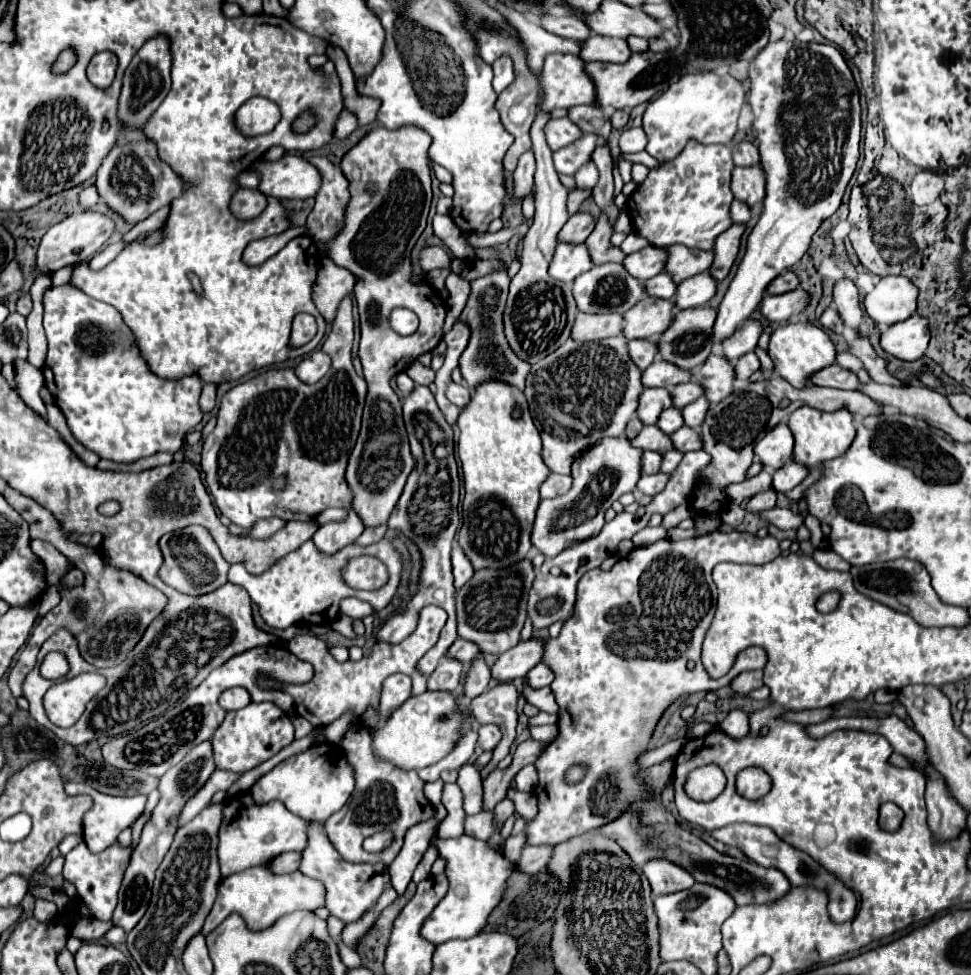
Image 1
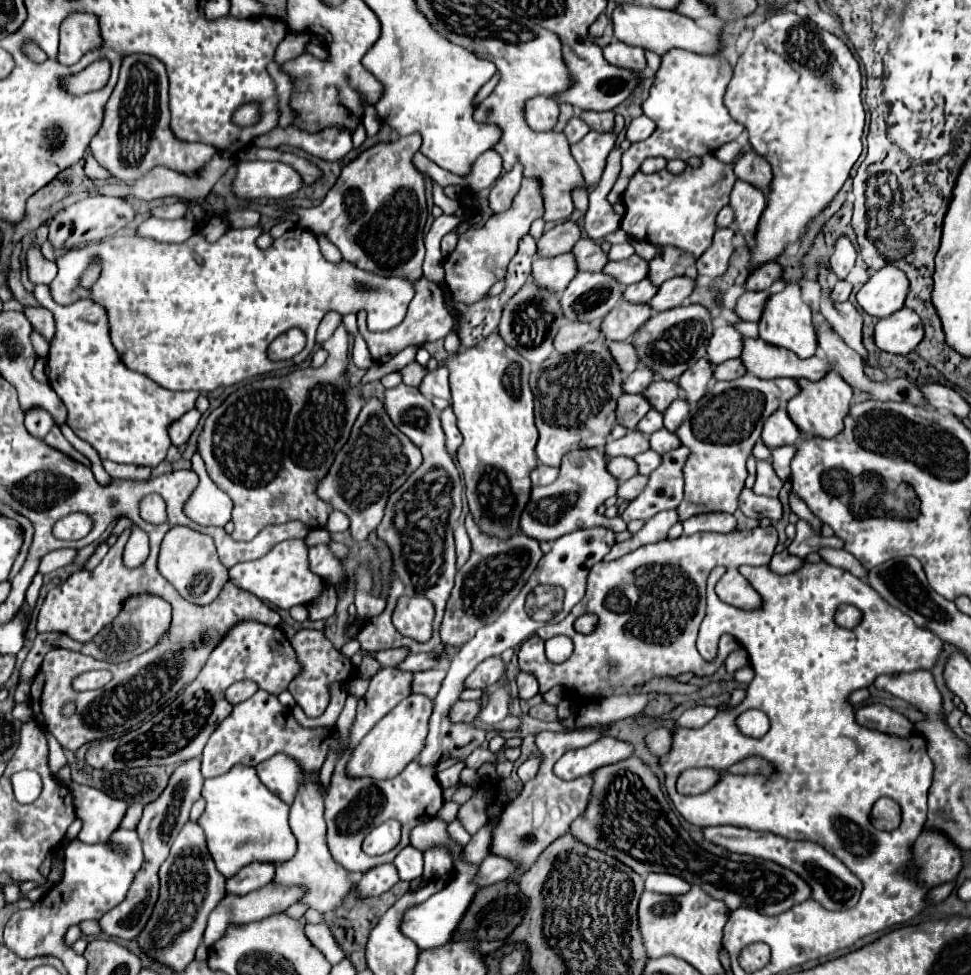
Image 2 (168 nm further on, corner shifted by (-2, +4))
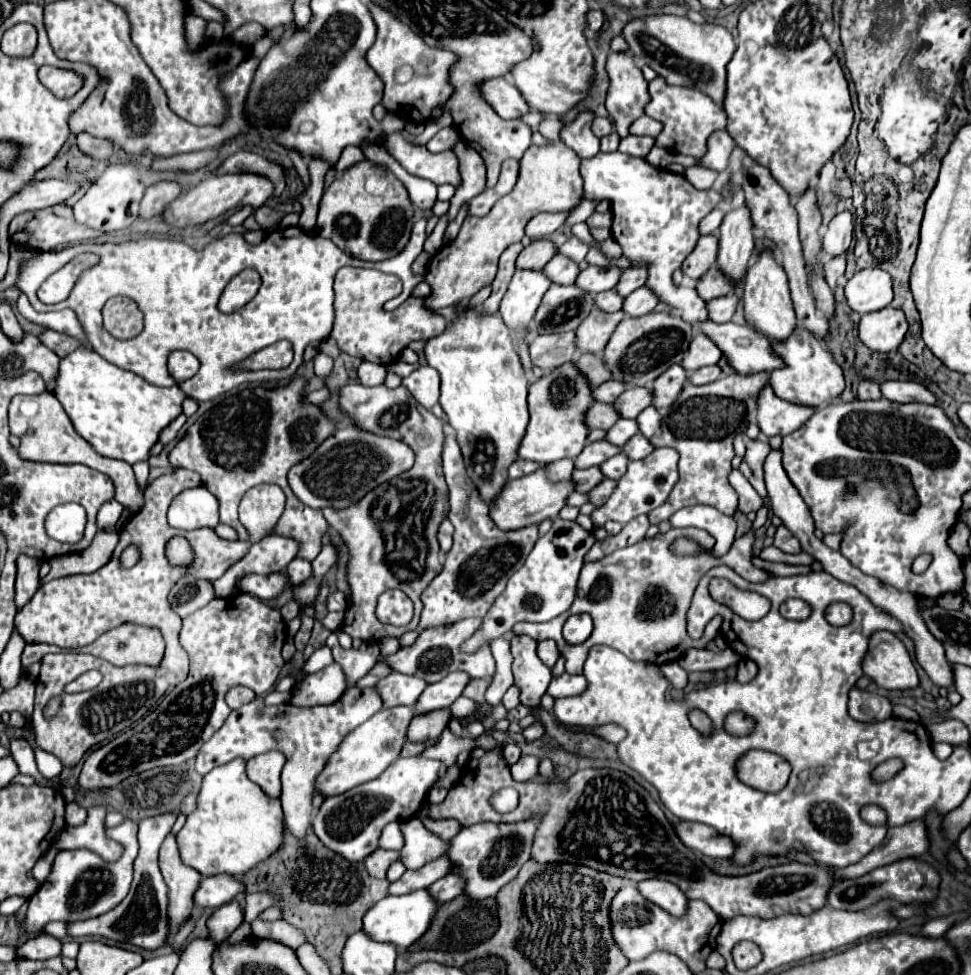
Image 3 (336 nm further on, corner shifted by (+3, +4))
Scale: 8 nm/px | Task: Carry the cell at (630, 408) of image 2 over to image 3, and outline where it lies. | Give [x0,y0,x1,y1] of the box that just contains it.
[585,403,617,429]

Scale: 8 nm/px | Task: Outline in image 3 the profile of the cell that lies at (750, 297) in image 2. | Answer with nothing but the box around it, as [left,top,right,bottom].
[707,293,739,323]

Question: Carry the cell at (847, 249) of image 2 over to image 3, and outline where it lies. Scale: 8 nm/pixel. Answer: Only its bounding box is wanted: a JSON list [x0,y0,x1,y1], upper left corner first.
[823,211,853,257]

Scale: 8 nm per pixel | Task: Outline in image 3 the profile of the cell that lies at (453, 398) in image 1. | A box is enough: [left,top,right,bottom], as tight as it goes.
[401,365,439,409]

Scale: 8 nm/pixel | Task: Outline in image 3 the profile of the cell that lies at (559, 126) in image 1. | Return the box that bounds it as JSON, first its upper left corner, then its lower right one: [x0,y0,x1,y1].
[479,77,529,119]

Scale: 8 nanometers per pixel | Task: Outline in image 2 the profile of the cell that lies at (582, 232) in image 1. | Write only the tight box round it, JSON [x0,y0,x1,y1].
[538,219,580,257]

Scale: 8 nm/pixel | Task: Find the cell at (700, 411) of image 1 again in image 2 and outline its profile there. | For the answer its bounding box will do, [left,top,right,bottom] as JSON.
[664,399,690,431]

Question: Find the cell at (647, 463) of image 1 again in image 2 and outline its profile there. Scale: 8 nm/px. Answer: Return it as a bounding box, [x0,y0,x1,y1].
[608,457,638,483]

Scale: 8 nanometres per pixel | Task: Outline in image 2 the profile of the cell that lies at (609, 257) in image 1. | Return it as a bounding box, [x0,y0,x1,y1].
[572,237,608,271]

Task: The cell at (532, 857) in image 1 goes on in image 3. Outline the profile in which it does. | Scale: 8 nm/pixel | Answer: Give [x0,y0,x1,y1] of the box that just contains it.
[425,873,461,903]

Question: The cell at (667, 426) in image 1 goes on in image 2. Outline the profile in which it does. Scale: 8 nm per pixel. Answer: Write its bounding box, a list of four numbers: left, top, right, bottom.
[638,409,664,435]

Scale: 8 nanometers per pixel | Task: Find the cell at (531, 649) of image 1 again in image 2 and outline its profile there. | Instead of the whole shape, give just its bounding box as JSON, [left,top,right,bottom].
[466,657,508,689]

